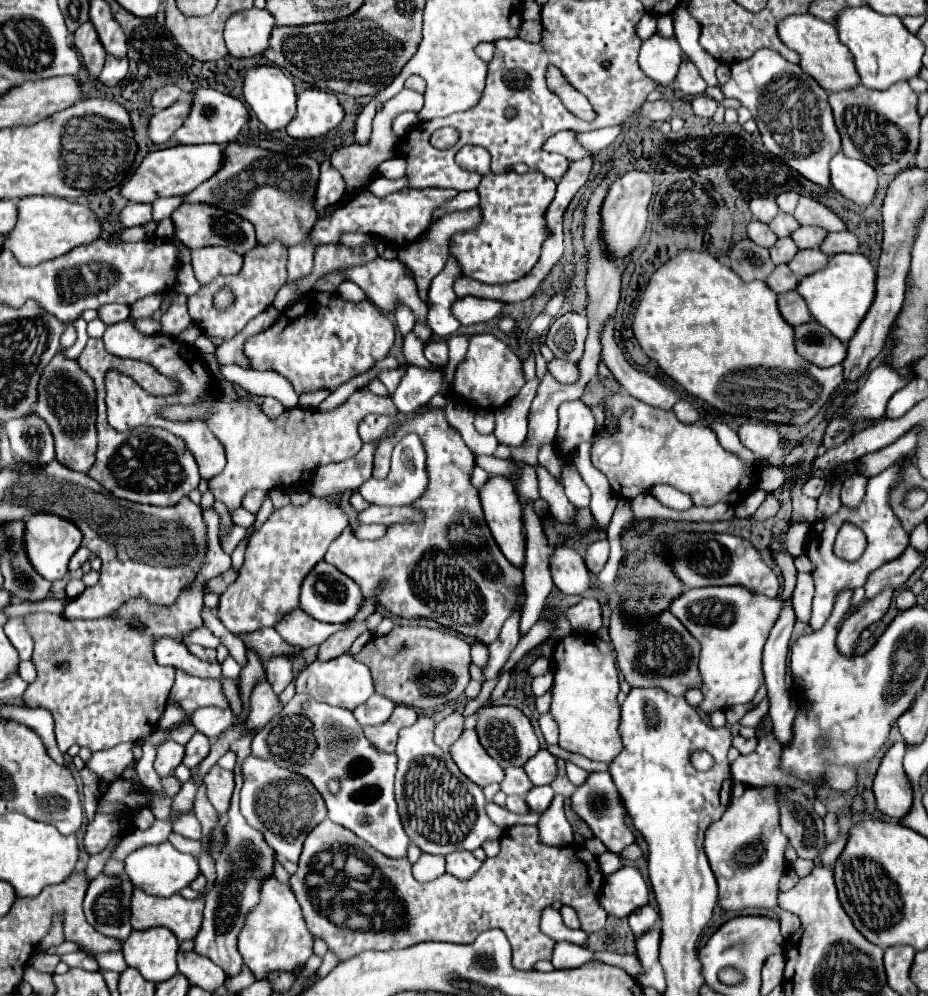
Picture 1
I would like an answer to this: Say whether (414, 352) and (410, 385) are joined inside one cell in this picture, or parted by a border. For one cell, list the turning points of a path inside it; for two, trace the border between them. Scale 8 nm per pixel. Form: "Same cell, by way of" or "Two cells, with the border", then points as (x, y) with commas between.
Two cells, with the border (409, 365), (418, 366), (421, 368), (430, 368), (433, 370), (436, 369)

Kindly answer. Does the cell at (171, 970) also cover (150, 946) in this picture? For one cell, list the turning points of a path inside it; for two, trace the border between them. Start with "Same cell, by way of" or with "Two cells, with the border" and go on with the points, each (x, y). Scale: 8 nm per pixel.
Same cell, by way of (164, 956)

